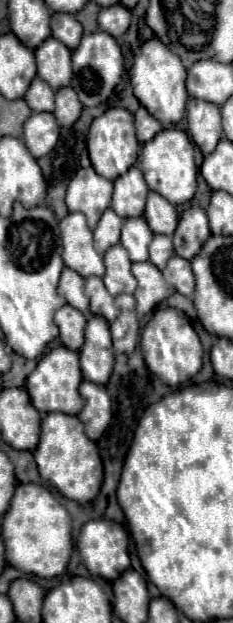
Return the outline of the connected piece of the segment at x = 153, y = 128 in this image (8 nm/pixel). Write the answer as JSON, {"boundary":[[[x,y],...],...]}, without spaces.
{"boundary":[[[139,107],[135,113],[135,131],[137,131],[137,141],[147,143],[161,131],[161,123],[155,117],[151,117],[145,107]]]}

